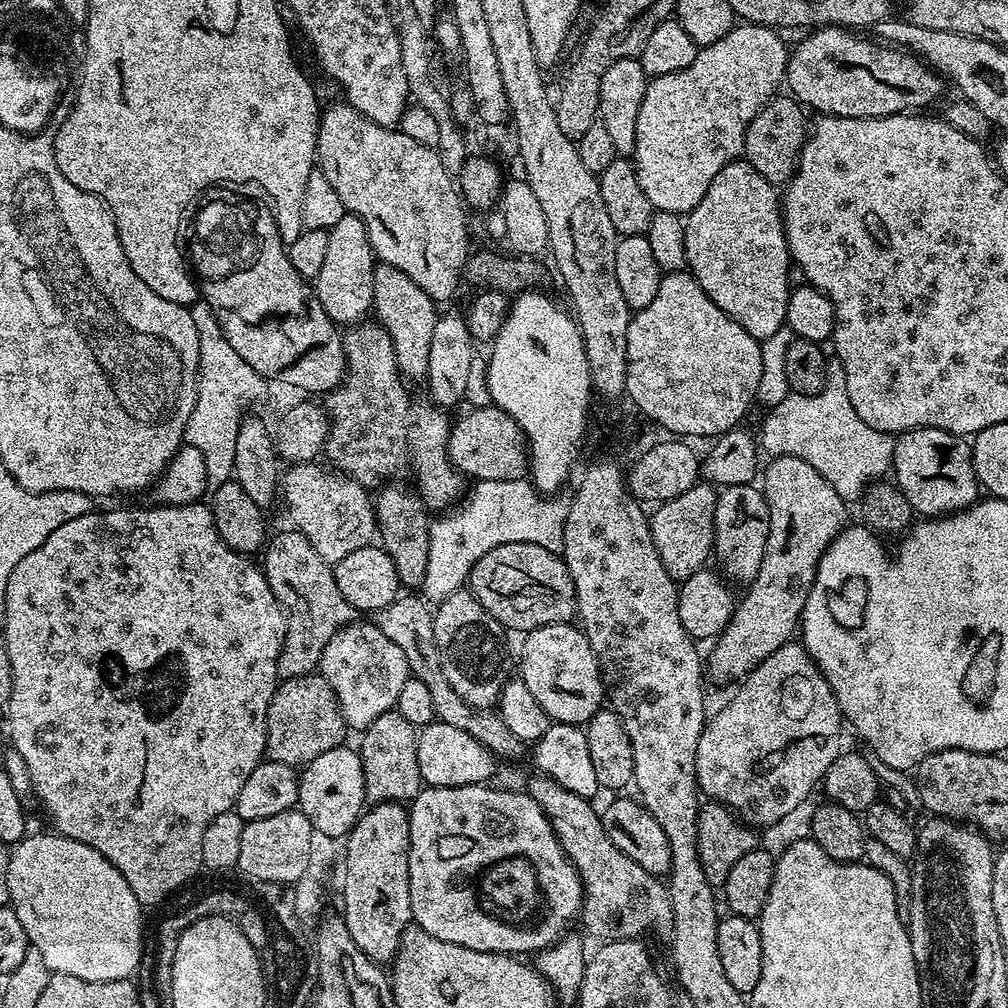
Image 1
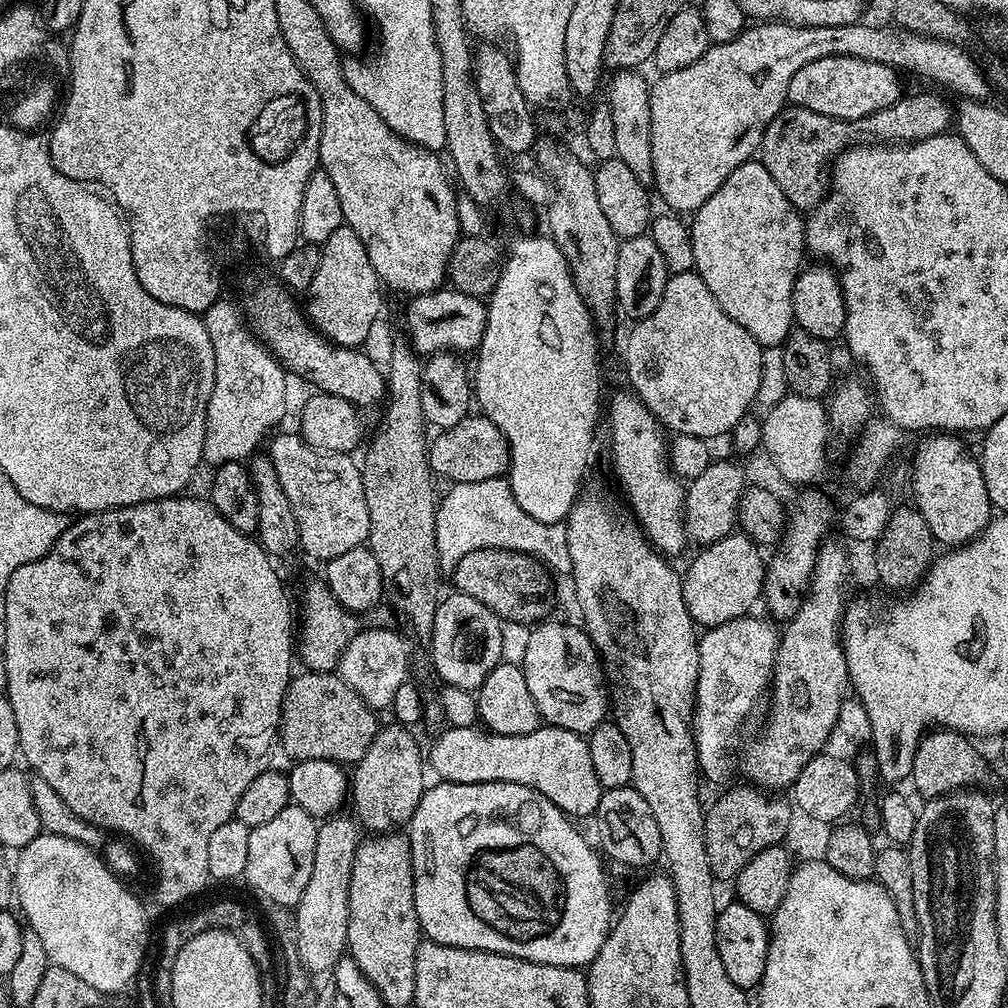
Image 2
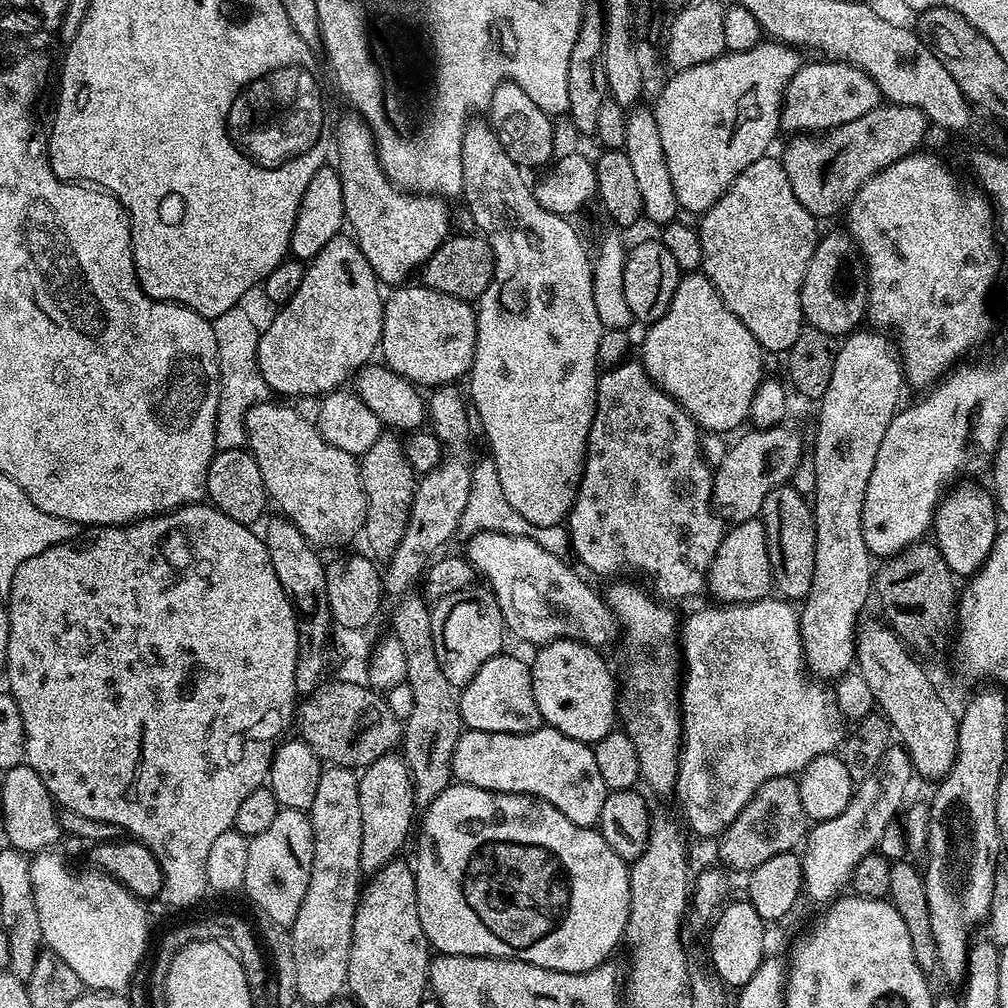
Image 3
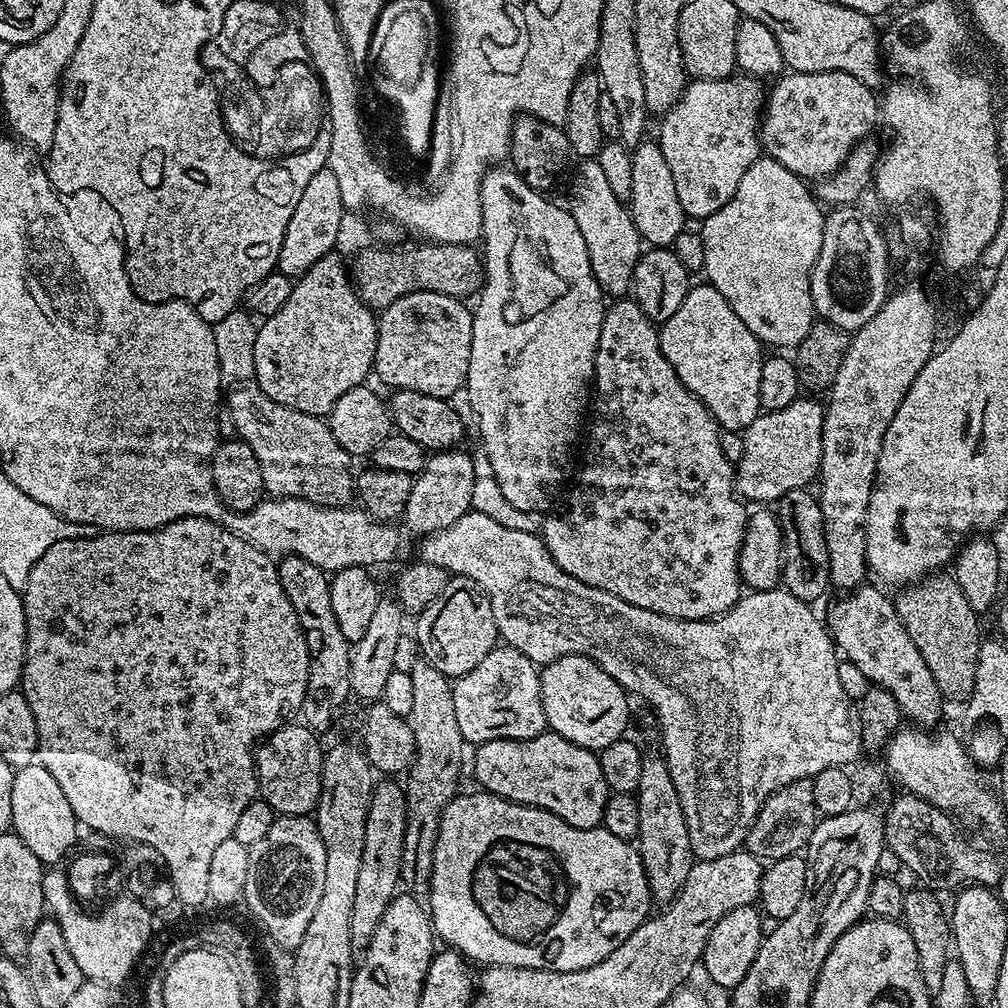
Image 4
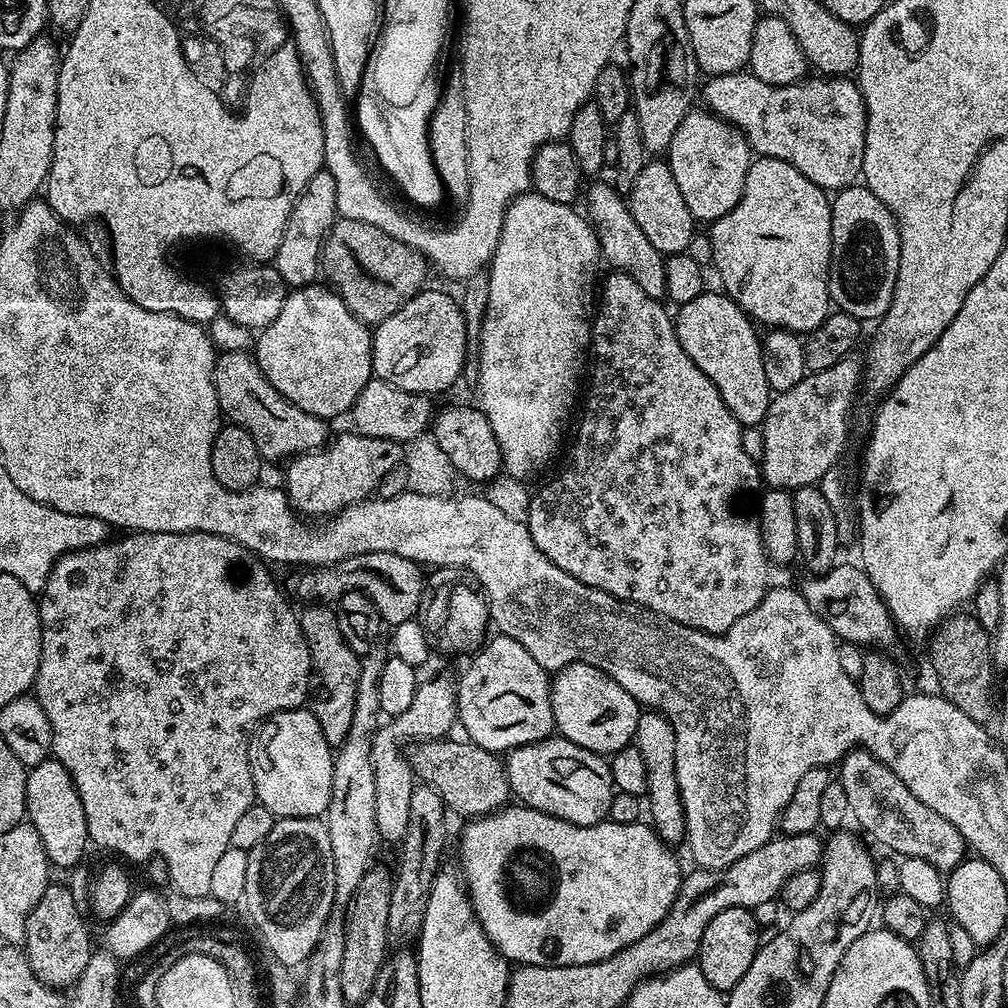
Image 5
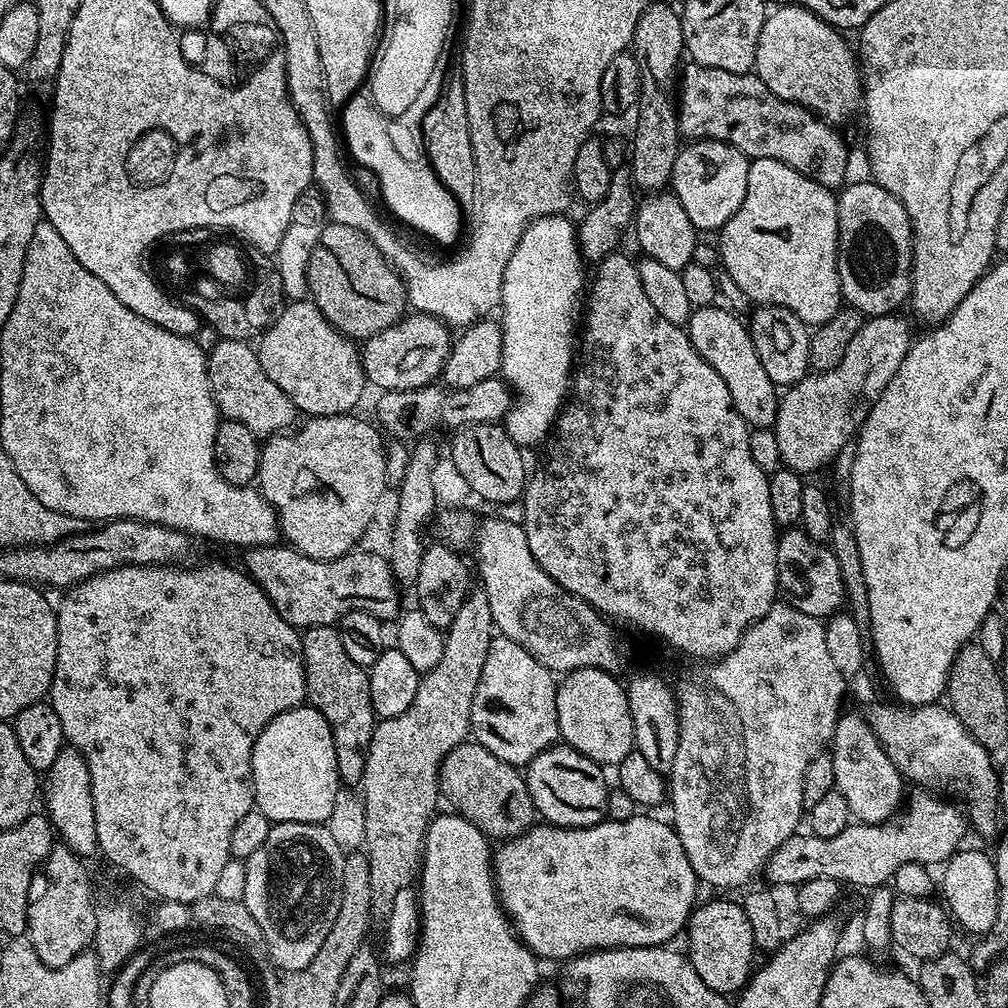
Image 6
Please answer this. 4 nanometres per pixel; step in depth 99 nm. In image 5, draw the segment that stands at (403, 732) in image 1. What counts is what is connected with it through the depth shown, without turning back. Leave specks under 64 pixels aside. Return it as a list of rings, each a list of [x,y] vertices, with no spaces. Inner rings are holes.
[[[379,866],[368,869],[358,886],[355,897],[350,905],[344,921],[344,945],[342,946],[342,994],[349,1006],[358,1006],[370,994],[374,982],[378,978],[380,968],[390,955],[387,938],[387,922],[392,905],[392,882],[394,876]]]

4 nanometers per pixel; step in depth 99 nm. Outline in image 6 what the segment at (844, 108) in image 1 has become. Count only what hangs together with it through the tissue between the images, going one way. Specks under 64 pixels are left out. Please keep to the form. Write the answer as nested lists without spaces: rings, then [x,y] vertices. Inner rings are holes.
[[[692,62],[683,69],[678,80],[678,119],[681,137],[694,140],[725,140],[743,156],[752,160],[774,158],[794,170],[804,173],[806,178],[821,184],[823,188],[839,189],[845,183],[848,172],[848,148],[837,129],[827,120],[808,111],[807,108],[779,100],[755,74],[727,72],[713,68],[701,68]]]

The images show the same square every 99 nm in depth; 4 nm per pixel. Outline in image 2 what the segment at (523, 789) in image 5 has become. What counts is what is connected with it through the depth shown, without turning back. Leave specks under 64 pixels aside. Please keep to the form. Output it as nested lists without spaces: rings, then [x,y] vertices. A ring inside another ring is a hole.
[[[448,726],[445,729],[445,732],[432,744],[432,756],[430,752],[431,771],[433,768],[440,775],[437,777],[441,781],[450,784],[481,784],[497,780],[498,782],[514,782],[522,786],[530,786],[541,792],[546,798],[550,798],[550,802],[554,802],[554,806],[558,806],[569,818],[591,817],[600,804],[602,789],[598,782],[598,774],[594,774],[594,762],[590,762],[587,739],[579,732],[541,726],[530,734],[507,736],[487,731],[480,726],[470,728]]]

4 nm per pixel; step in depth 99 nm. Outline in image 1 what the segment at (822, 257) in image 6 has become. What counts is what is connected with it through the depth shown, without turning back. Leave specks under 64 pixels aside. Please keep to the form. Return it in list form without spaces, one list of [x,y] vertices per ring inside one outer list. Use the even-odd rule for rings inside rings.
[[[741,158],[731,160],[718,174],[714,174],[714,182],[710,182],[710,190],[694,206],[694,210],[687,213],[684,229],[686,230],[686,258],[688,259],[687,271],[706,290],[710,302],[718,306],[746,334],[756,340],[767,342],[779,328],[785,327],[786,302],[790,291],[788,284],[788,268],[790,257],[788,243],[784,233],[784,213],[782,200],[778,195],[777,185],[766,182],[758,170],[747,160]]]

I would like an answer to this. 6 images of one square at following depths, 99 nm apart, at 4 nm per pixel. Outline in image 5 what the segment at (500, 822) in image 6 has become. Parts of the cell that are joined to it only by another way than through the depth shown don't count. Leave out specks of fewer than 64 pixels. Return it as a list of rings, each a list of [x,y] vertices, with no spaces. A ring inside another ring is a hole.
[[[452,739],[421,740],[411,745],[410,763],[417,781],[433,788],[449,813],[457,812],[463,818],[486,816],[505,807],[511,788],[503,761],[477,744]]]

